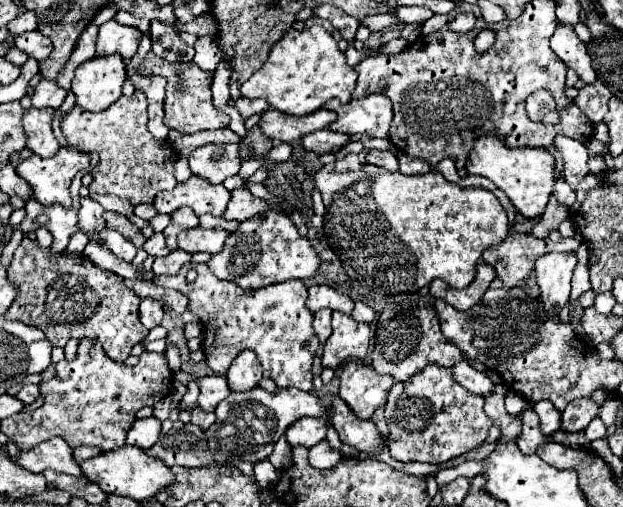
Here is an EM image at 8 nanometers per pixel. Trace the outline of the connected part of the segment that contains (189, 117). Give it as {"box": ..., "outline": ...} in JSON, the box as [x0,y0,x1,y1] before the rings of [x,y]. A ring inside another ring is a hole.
{"box":[138,52,230,134],"outline":[[[150,52],[144,62],[138,66],[138,74],[142,76],[164,76],[168,80],[166,84],[166,100],[164,100],[164,124],[172,130],[178,130],[182,134],[194,134],[194,132],[202,132],[202,130],[216,130],[216,128],[226,128],[230,124],[230,116],[224,114],[222,110],[218,110],[212,104],[212,92],[210,92],[210,84],[212,84],[212,72],[204,72],[200,68],[196,68],[194,62],[176,62],[170,64],[162,58],[158,58],[154,52]]]}

